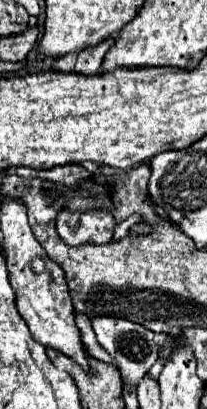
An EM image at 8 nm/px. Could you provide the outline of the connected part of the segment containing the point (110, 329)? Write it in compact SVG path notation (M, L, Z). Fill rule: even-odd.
M90 317L92 329L96 333L98 343L118 361L122 379L126 383L126 389L136 389L138 379L156 363L158 359L158 345L154 343L154 333L138 323L132 323L128 319L118 319L118 317Z

